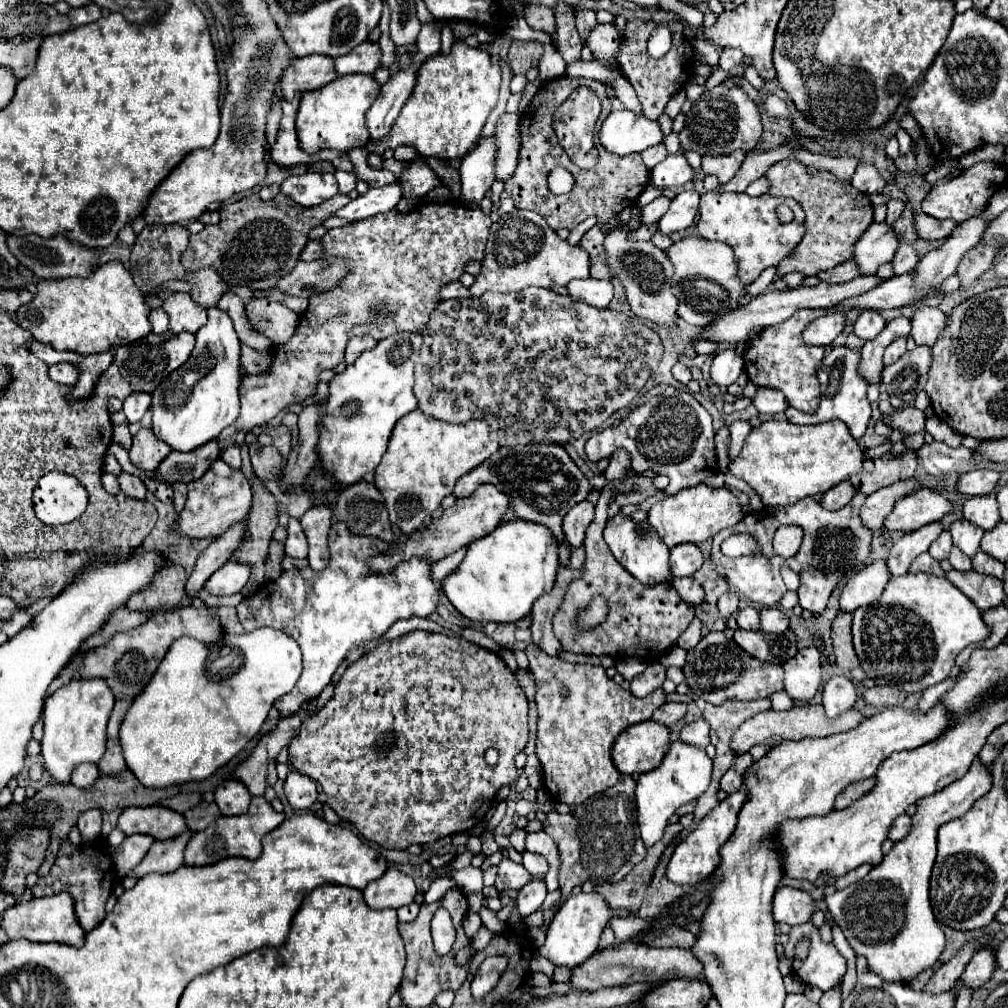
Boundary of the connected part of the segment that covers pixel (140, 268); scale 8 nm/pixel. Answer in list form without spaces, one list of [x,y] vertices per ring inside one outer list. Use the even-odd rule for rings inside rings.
[[[173,224],[173,226],[145,226],[143,228],[143,232],[137,236],[137,240],[131,248],[131,258],[129,258],[133,280],[143,294],[155,296],[163,282],[183,278],[179,260],[181,260],[183,252],[187,250],[187,242],[189,242],[189,232],[177,224]]]

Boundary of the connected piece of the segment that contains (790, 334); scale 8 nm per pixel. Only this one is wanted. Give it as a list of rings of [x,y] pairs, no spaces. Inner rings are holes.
[[[799,310],[789,320],[781,322],[777,326],[765,328],[759,334],[759,338],[755,342],[751,342],[745,350],[745,370],[751,378],[751,382],[757,386],[781,390],[785,394],[789,406],[809,412],[809,414],[815,414],[817,404],[819,404],[821,386],[817,380],[817,368],[825,356],[825,350],[821,346],[803,344],[801,332],[811,320],[815,320],[823,314],[827,314],[827,310]]]

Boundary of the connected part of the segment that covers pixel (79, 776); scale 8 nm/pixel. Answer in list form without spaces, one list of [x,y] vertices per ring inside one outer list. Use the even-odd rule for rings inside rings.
[[[81,764],[81,766],[77,766],[77,770],[73,770],[71,782],[77,784],[79,788],[87,788],[87,786],[93,786],[93,782],[97,778],[99,778],[99,772],[97,772],[95,764]]]

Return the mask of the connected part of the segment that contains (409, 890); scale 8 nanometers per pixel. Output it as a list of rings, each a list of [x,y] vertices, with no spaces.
[[[389,868],[387,874],[377,880],[371,880],[363,890],[365,902],[371,910],[397,910],[401,906],[409,906],[415,900],[415,894],[417,888],[413,878],[397,868]]]

